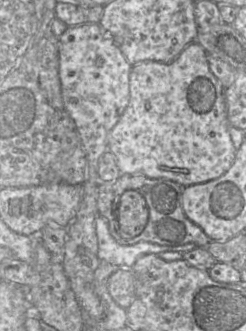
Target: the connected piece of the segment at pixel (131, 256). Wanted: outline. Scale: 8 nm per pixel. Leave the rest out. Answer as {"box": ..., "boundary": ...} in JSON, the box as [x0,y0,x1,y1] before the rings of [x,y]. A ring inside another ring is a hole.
{"box":[95,215,198,269],"boundary":[[[99,215],[95,219],[95,229],[98,239],[98,258],[101,262],[107,262],[119,268],[132,269],[136,260],[145,254],[158,255],[163,252],[188,253],[198,247],[194,243],[182,246],[161,246],[145,241],[134,245],[120,245],[111,236],[108,221]]]}

